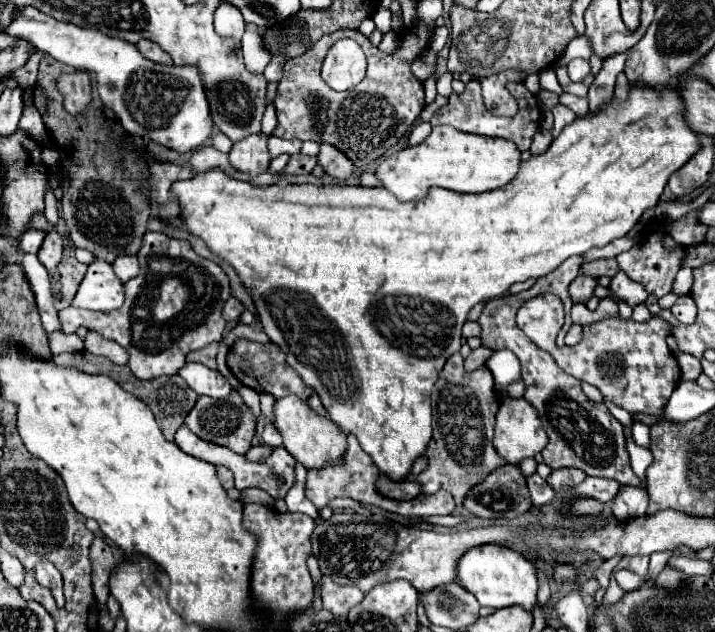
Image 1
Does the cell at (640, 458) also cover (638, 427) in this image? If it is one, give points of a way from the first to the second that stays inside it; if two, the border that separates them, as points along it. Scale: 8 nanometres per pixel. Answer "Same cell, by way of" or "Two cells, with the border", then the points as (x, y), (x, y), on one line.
Two cells, with the border (629, 432), (630, 434), (632, 434), (633, 439), (636, 442), (638, 442), (638, 444), (641, 444), (641, 447), (649, 448)

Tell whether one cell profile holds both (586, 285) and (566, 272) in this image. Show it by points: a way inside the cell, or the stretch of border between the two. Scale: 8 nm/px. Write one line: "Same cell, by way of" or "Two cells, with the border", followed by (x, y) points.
Two cells, with the border (574, 304), (569, 293), (569, 287), (572, 285), (572, 282), (577, 278), (577, 275), (580, 274)

